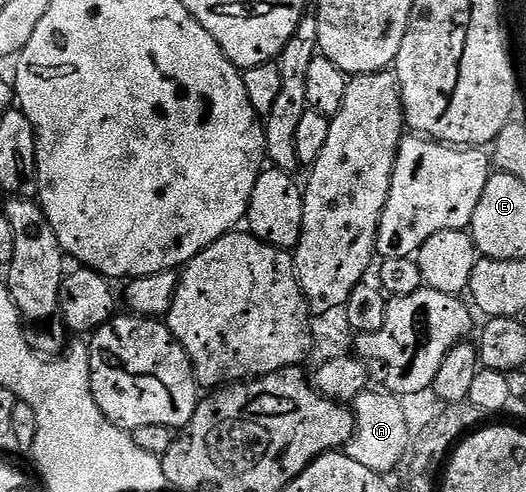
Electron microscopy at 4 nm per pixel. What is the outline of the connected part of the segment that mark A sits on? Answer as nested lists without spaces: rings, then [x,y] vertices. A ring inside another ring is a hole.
[[[390,391],[358,393],[353,402],[355,415],[355,433],[345,447],[348,457],[357,459],[361,467],[369,467],[369,471],[391,475],[391,472],[404,464],[413,444],[413,429],[407,426],[407,409],[404,398]]]

